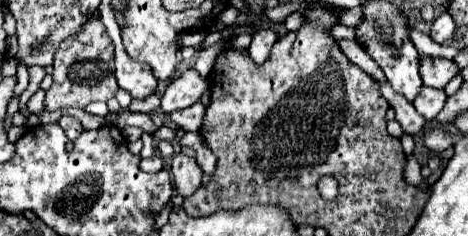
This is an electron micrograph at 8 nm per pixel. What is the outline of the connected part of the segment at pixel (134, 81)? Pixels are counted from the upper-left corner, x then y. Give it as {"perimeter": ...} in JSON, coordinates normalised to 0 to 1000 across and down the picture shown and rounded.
{"perimeter":[[[229,123],[229,148],[237,157],[246,191],[246,326],[254,343],[254,369],[276,386],[284,419],[314,419],[323,394],[331,394],[335,326],[327,318],[327,292],[318,267],[297,267],[263,216],[263,182],[254,165],[250,123]]]}

